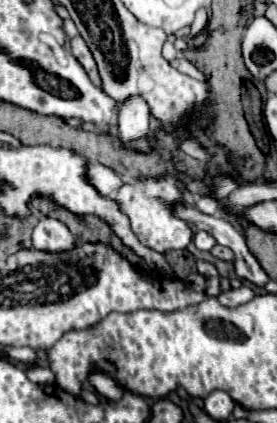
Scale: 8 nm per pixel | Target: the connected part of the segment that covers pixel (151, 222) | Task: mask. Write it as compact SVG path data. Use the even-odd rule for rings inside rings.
M166 176L160 178L132 178L122 184L118 192L112 194L114 200L118 200L120 210L128 214L132 222L132 230L138 236L142 244L148 248L154 248L156 252L166 252L166 250L184 250L192 242L192 228L186 220L180 220L174 214L174 206L184 202L184 194L174 182Z

